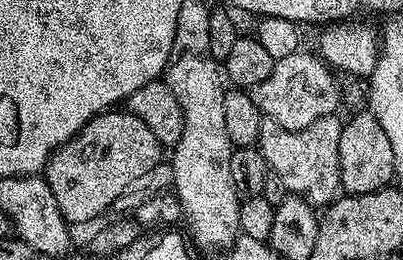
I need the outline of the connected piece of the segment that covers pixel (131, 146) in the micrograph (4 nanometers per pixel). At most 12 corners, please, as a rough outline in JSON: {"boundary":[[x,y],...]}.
{"boundary":[[127,110],[94,116],[44,166],[63,218],[109,212],[162,163]]}

